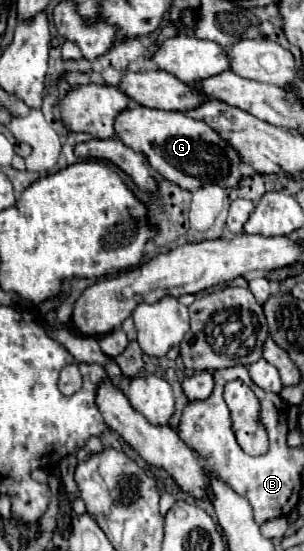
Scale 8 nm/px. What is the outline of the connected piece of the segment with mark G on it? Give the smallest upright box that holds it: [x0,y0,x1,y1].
[114,105,242,193]

